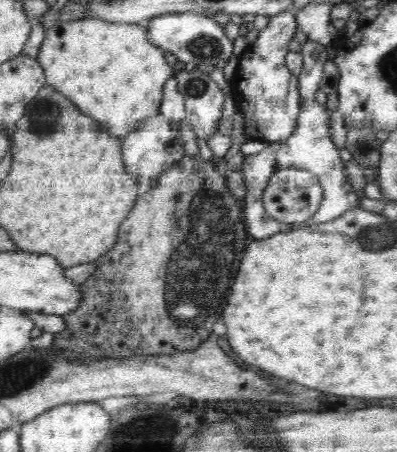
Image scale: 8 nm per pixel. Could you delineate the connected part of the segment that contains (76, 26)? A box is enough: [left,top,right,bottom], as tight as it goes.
[37,18,175,137]

